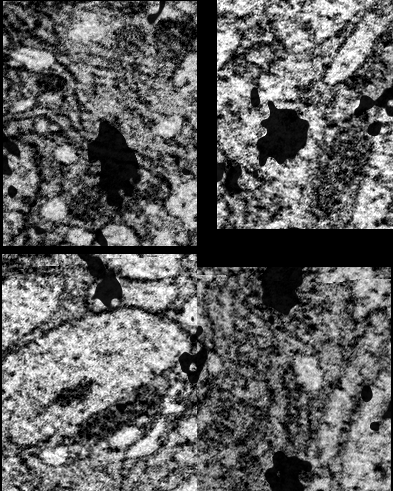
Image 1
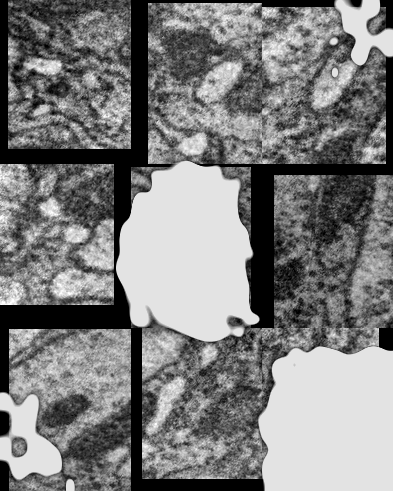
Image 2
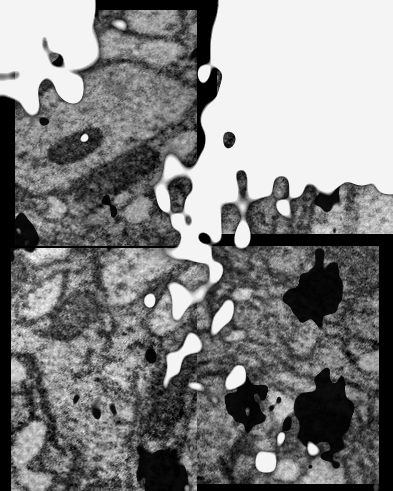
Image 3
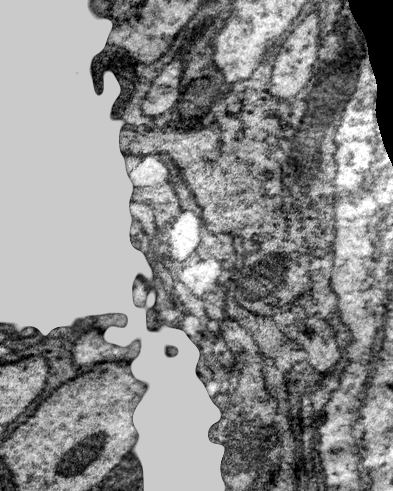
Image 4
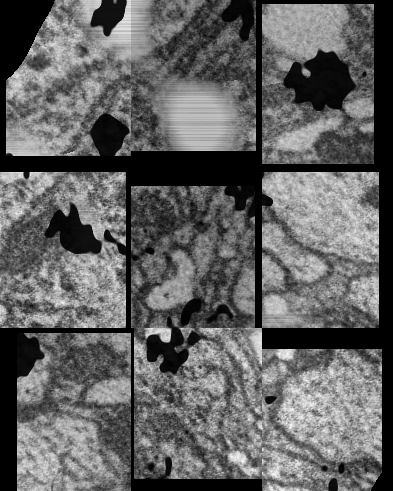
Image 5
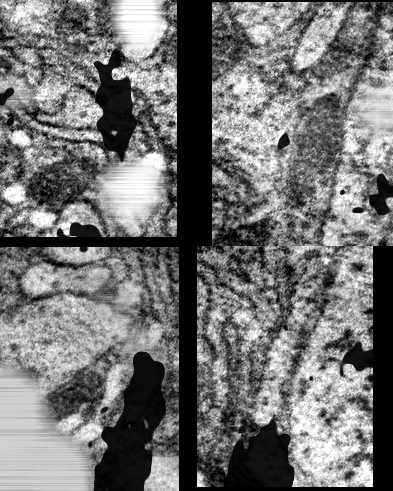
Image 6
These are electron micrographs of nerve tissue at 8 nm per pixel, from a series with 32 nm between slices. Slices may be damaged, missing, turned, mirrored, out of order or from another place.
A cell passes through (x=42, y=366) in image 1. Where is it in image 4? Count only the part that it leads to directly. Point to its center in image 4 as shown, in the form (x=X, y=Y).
(x=90, y=424)

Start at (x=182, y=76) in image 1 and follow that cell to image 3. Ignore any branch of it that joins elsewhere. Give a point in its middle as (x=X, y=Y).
(x=46, y=299)

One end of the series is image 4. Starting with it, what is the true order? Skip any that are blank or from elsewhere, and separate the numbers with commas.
4, 3, 5, 2, 6, 1

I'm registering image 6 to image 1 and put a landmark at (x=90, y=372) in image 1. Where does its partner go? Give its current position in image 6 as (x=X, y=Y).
(x=28, y=361)

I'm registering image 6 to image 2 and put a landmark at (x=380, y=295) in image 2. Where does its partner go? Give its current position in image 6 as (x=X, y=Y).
(x=355, y=245)

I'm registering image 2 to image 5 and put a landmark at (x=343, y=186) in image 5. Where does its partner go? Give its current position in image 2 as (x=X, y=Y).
(x=113, y=393)

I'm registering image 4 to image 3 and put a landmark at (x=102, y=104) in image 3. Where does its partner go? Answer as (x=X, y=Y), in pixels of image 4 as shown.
(x=94, y=411)

